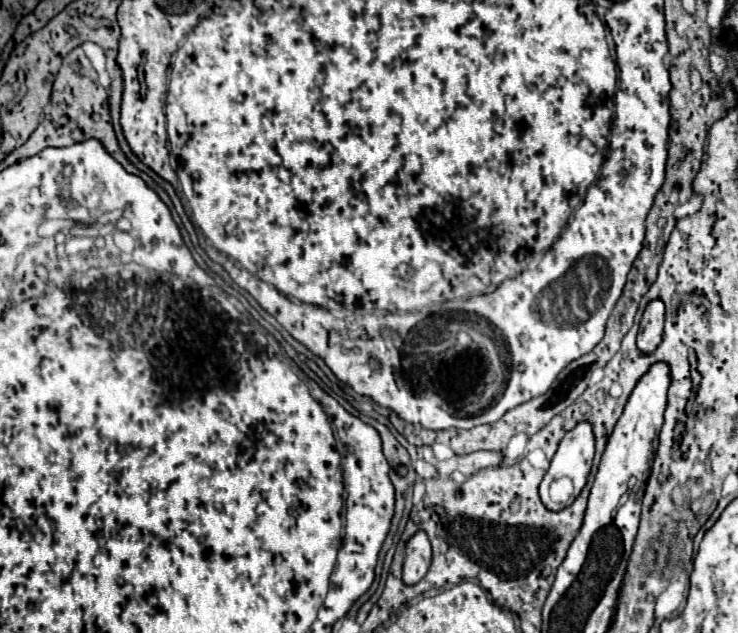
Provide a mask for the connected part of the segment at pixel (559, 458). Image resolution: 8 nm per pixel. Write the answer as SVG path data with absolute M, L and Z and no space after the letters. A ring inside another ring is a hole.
M587 422L577 424L573 430L569 430L565 434L565 438L561 440L561 444L549 464L549 470L539 486L541 500L549 510L559 512L561 508L569 506L579 496L579 492L587 484L587 478L591 472L593 452L595 452L595 438L593 438L593 428ZM561 476L567 476L573 482L575 490L565 504L555 504L553 500L549 500L549 486L555 478L561 478Z

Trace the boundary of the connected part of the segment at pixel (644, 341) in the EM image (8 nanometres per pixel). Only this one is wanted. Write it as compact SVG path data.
M653 300L641 320L639 334L637 334L637 348L643 354L655 352L655 348L661 344L663 336L663 316L665 316L665 306L661 300Z

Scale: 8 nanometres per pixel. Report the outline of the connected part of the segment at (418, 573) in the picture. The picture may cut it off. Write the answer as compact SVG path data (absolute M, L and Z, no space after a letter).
M417 532L405 550L405 562L403 562L403 582L407 586L417 584L431 566L431 544L427 540L425 532Z

